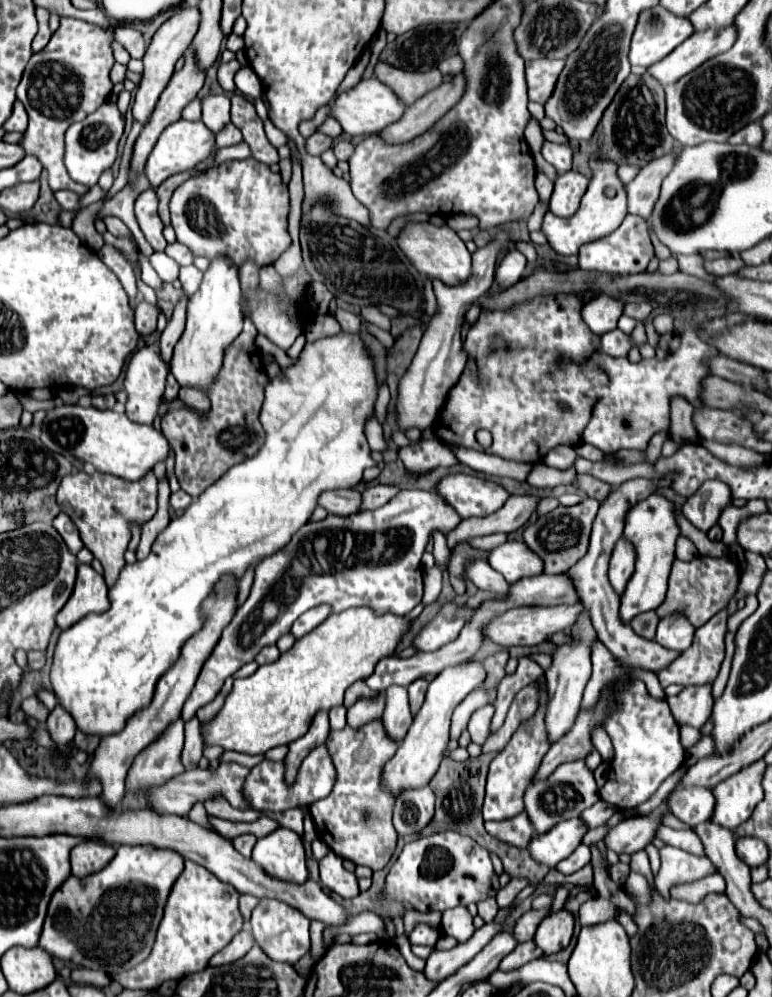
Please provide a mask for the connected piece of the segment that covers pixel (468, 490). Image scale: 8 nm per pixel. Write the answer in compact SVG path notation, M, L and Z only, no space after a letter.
M465 473L445 475L435 485L435 493L449 503L461 519L485 517L497 511L509 499L509 493L501 485Z

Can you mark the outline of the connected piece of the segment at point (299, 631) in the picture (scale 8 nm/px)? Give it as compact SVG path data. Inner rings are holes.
M313 607L307 613L303 613L297 623L293 623L293 637L301 639L303 635L307 635L309 631L313 631L315 627L319 627L325 619L329 617L329 607Z

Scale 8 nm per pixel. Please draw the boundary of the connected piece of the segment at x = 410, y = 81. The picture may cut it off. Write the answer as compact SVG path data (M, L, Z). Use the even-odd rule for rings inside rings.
M377 63L375 75L383 83L389 83L389 87L393 87L393 91L397 91L397 95L401 95L401 99L405 99L405 103L409 105L443 83L443 75L439 73L439 69L427 73L409 73L385 63Z

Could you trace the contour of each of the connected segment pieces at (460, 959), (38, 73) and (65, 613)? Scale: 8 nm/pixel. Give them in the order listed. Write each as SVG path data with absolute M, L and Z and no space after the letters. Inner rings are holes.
M485 923L481 929L477 929L473 933L473 937L465 943L459 943L457 947L449 949L449 951L439 951L433 949L427 965L425 965L425 975L429 975L429 979L437 979L443 981L445 977L453 975L459 967L463 967L465 963L469 963L477 953L483 951L483 947L503 929L503 923Z
M61 17L61 25L59 29L53 33L51 41L47 43L47 47L39 53L35 53L25 71L23 71L23 79L19 83L19 89L17 89L17 99L25 105L27 109L27 115L29 115L29 127L27 131L23 133L23 139L19 141L19 145L25 149L25 155L33 155L41 161L41 165L49 171L49 185L53 191L57 189L71 189L75 191L77 195L83 195L87 193L89 187L85 185L79 185L75 181L69 179L67 171L65 171L65 165L63 165L63 135L67 131L67 127L75 121L83 121L89 113L97 111L111 95L111 89L113 89L113 83L109 79L109 71L111 67L115 65L115 59L113 59L113 29L105 29L105 27L99 27L99 25L93 25L93 23L87 23L87 21L81 21L81 19L69 19L69 17Z
M79 563L73 595L57 615L57 627L69 629L87 613L103 613L109 609L107 585L91 565Z

